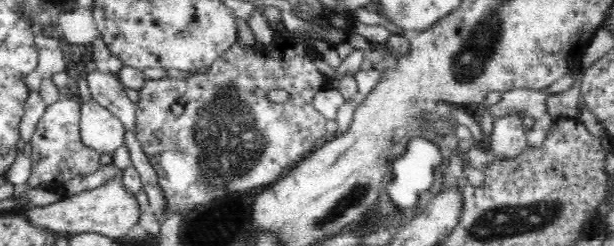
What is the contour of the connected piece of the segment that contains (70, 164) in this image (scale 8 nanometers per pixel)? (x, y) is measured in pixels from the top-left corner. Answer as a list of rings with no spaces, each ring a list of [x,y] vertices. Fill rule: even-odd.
[[[74,94],[61,97],[47,107],[30,139],[33,154],[32,173],[26,183],[29,187],[52,189],[57,185],[63,185],[69,179],[93,174],[100,169],[101,154],[81,142],[81,107],[81,102]]]

